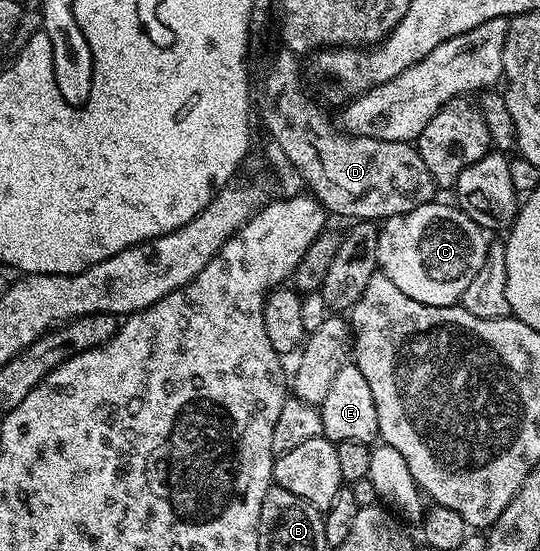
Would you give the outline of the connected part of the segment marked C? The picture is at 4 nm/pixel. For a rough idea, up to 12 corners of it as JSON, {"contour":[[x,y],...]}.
{"contour":[[455,204],[379,228],[381,274],[412,300],[455,306],[490,246]]}

